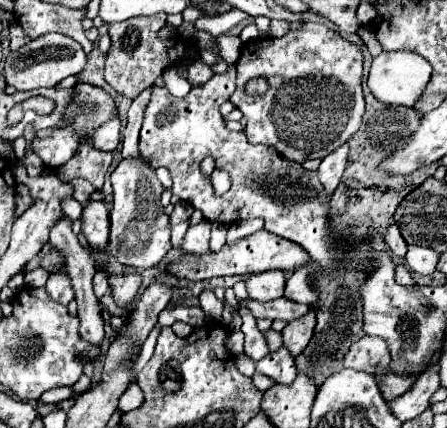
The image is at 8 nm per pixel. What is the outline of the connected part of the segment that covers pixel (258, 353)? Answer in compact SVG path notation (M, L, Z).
M244 307L240 309L240 315L244 319L242 323L242 333L244 333L244 355L248 355L252 361L260 361L262 357L268 355L268 345L264 335L256 327L256 319L252 313Z

